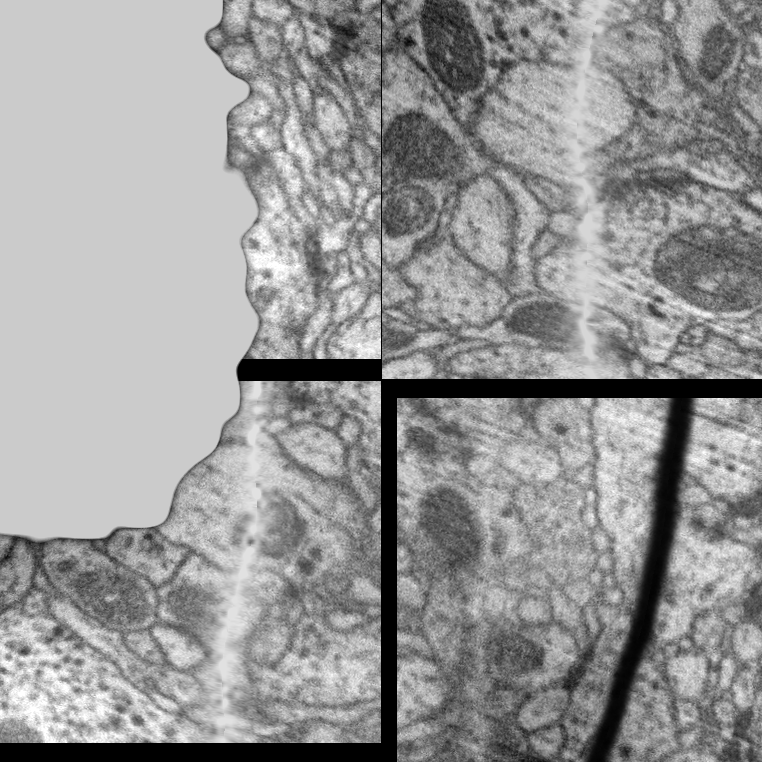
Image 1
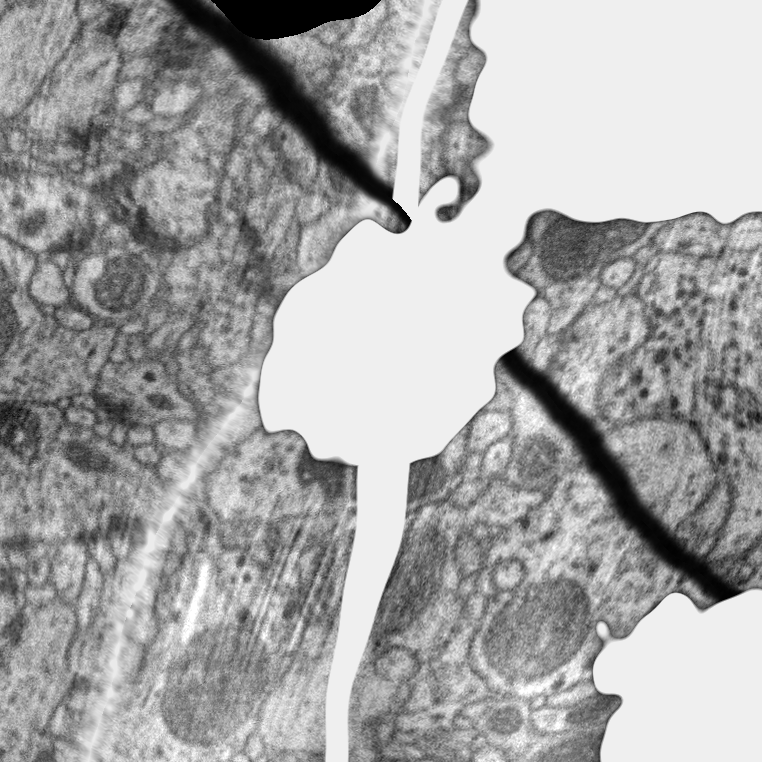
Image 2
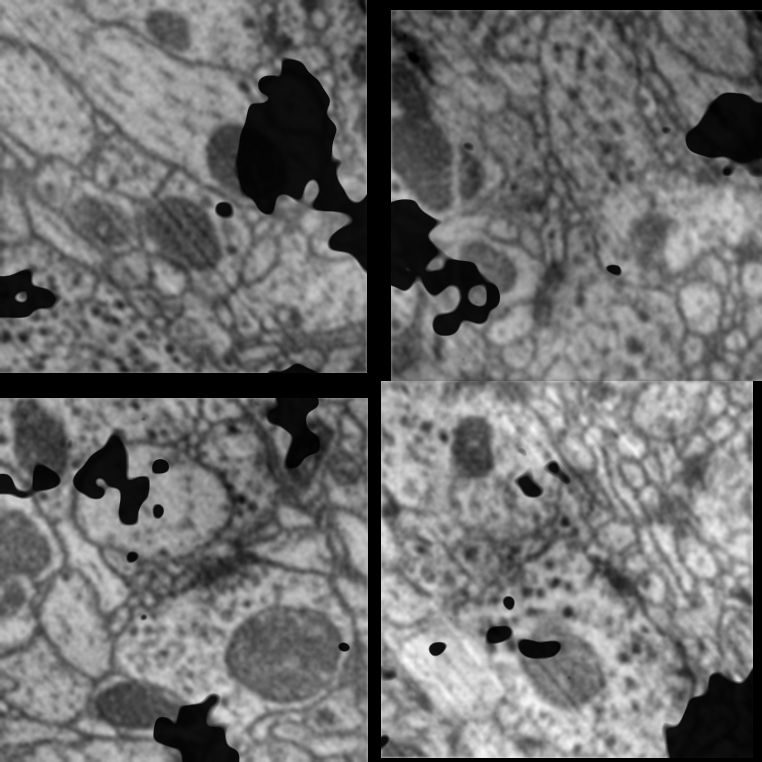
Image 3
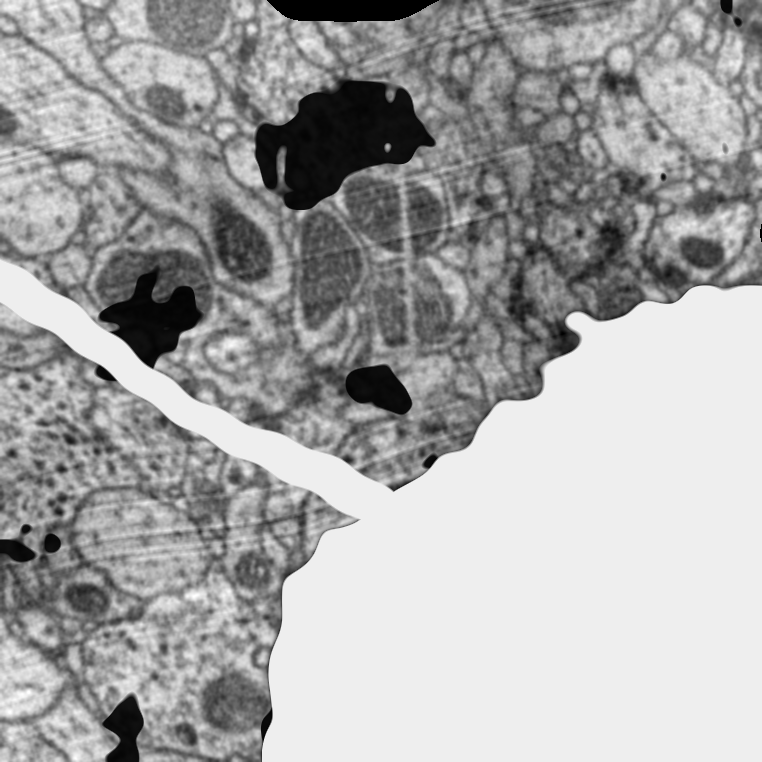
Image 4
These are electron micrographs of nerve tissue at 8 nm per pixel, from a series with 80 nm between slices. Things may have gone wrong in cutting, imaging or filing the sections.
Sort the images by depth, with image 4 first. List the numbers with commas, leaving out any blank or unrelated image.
4, 2, 3, 1

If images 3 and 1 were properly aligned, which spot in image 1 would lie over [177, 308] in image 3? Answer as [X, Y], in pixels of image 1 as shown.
[188, 689]

